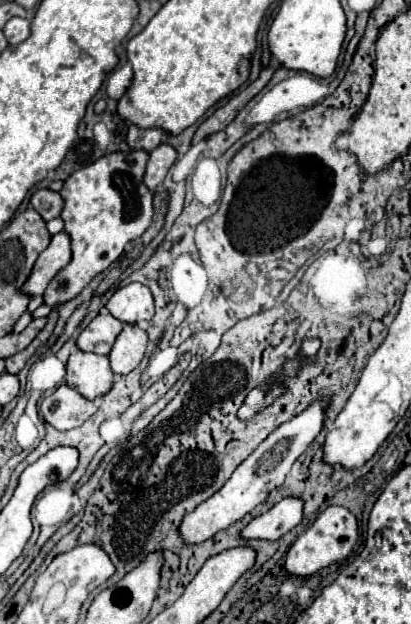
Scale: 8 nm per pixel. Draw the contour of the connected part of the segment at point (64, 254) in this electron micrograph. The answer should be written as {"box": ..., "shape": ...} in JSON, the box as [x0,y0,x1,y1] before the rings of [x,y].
{"box":[21,232,71,296],"shape":[[[59,232],[51,238],[49,246],[39,254],[31,276],[21,286],[23,294],[29,296],[41,296],[47,288],[47,284],[53,280],[53,276],[65,268],[71,262],[71,248],[69,248],[69,236],[65,232]]]}

